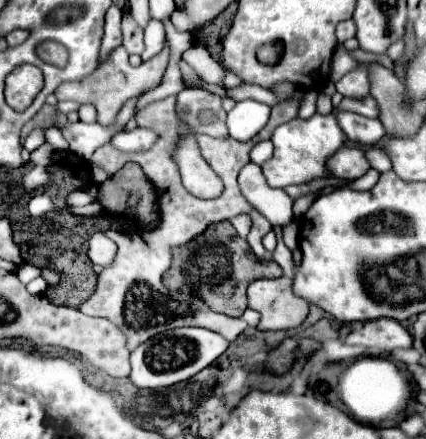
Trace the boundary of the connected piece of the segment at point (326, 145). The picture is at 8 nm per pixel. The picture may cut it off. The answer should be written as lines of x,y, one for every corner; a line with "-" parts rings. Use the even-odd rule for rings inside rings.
333,113
329,115
313,115
307,121
293,119
275,129
271,137
274,145
273,157
263,163
263,173
269,185
275,189
283,189
287,185
299,185
311,181
315,177
325,175
325,161
345,143
345,133
339,129

